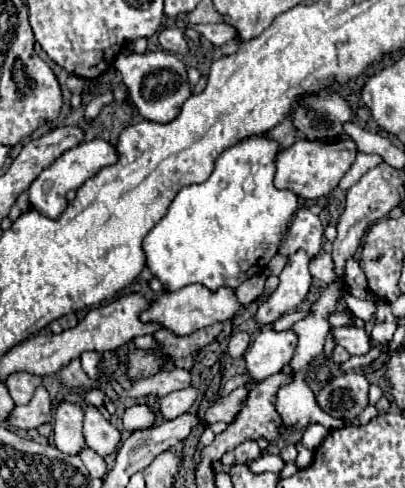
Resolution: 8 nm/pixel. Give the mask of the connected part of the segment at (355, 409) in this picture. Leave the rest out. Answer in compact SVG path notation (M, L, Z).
M346 372L328 380L316 396L320 408L334 418L354 420L368 406L368 380L360 372Z

